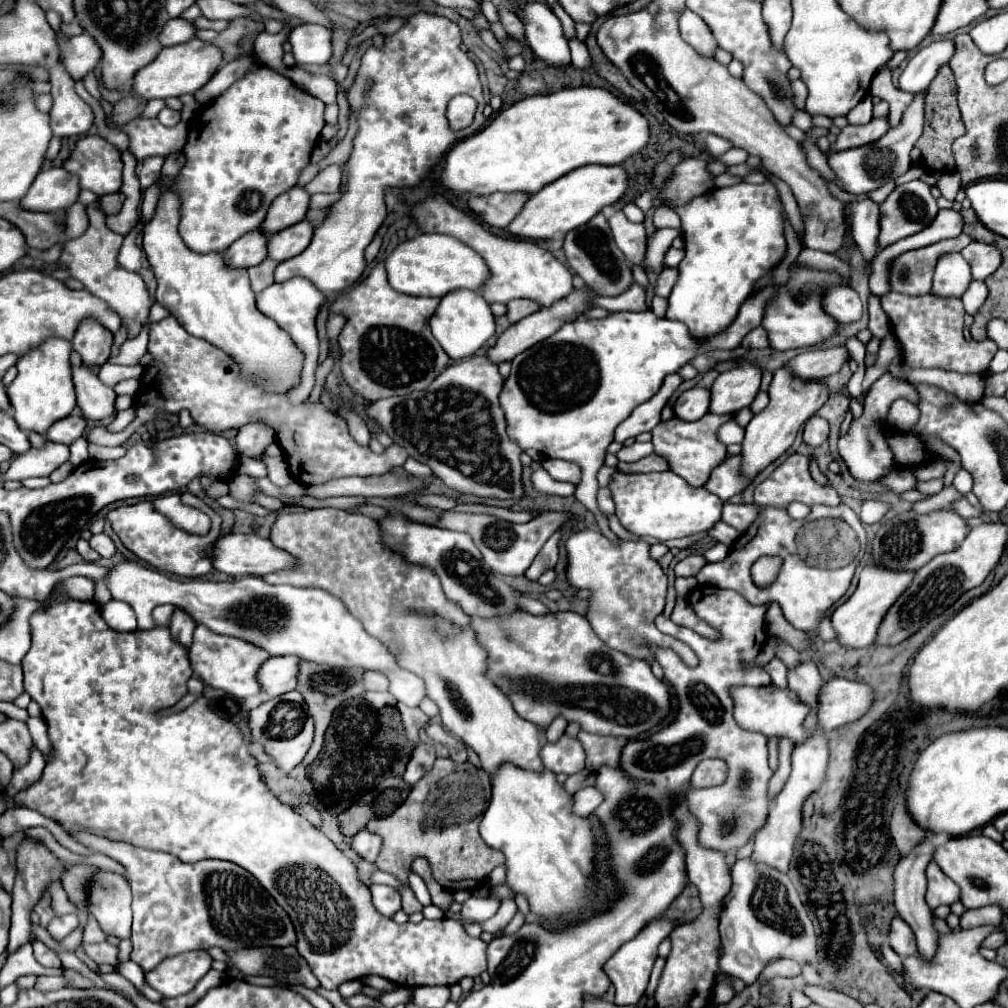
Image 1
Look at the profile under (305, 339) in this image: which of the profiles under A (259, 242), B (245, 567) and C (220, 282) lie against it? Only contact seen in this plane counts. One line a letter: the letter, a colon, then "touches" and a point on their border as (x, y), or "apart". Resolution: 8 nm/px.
A: apart
B: apart
C: touches (285, 332)

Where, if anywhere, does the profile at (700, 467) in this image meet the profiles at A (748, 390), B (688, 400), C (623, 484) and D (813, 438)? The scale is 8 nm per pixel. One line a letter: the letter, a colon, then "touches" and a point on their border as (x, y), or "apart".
A: touches (721, 414)
B: touches (690, 420)
C: touches (685, 480)
D: apart

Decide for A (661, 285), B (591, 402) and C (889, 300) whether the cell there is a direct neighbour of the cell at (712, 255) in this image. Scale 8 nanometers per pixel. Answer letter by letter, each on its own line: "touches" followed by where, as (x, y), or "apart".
A: touches (674, 283)
B: touches (715, 333)
C: apart

